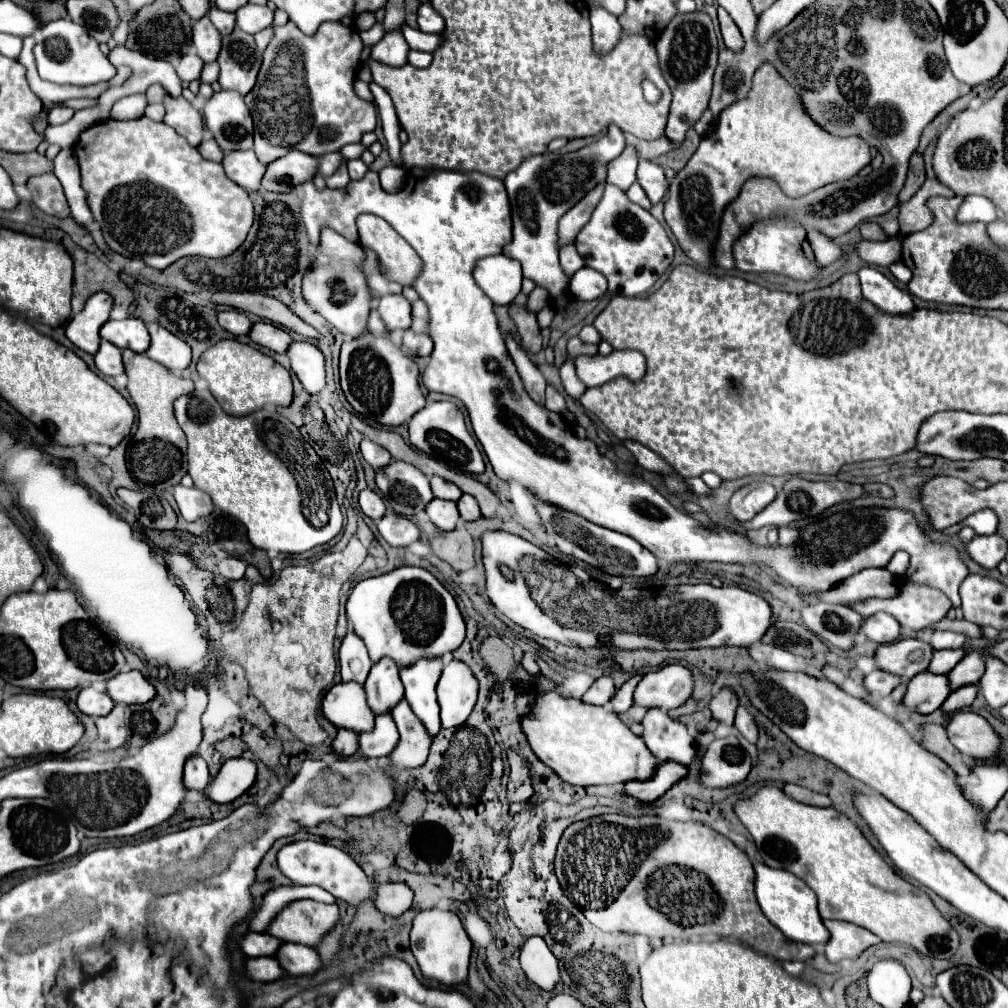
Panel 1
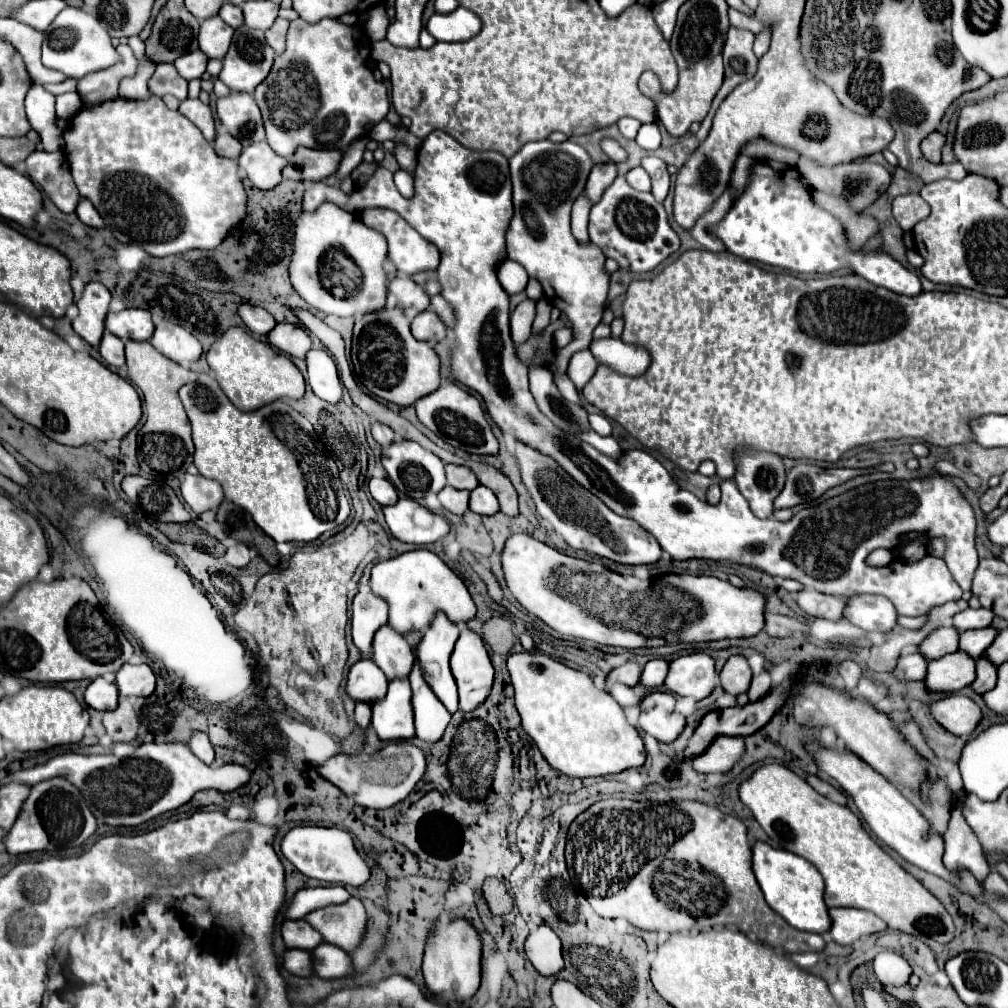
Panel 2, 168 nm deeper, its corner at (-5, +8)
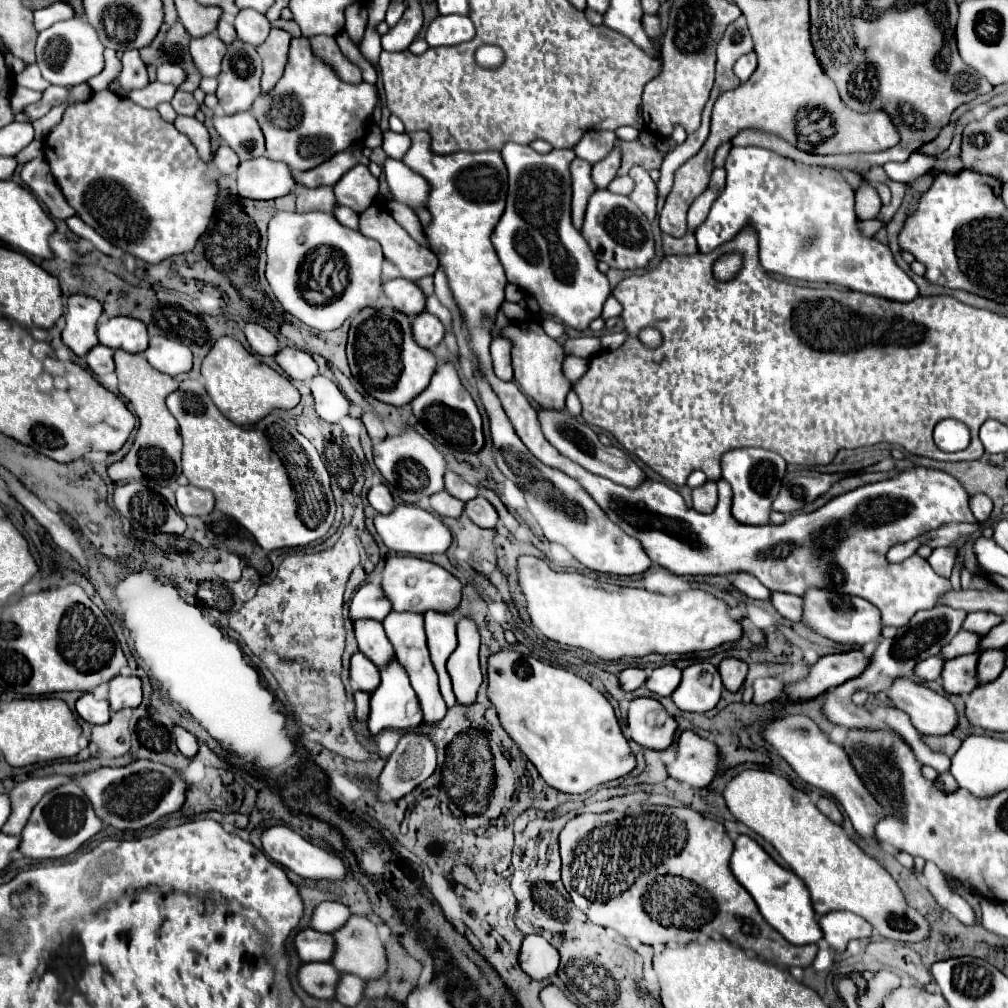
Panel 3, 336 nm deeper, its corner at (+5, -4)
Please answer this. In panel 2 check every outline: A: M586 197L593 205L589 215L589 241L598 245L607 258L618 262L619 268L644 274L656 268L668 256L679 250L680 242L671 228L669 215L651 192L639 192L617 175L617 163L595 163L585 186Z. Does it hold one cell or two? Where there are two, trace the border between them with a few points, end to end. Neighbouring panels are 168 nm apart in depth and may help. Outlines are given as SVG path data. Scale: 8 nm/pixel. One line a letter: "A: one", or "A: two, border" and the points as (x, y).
A: two, border (617, 175), (603, 190), (599, 200), (593, 204)

